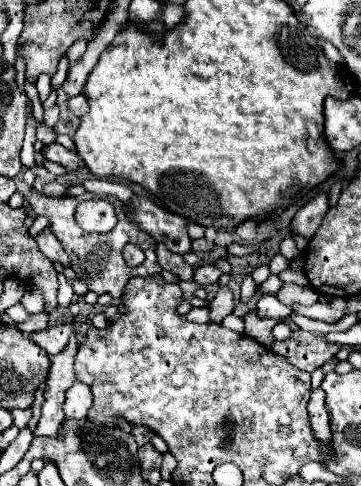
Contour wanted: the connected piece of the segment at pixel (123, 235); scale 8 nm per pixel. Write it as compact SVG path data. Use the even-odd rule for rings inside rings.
M31 189L31 193L27 195L27 201L29 201L29 207L31 207L31 211L35 215L43 215L43 217L49 219L49 225L51 225L53 235L61 241L63 249L67 251L67 255L73 261L73 269L75 269L77 277L83 279L89 285L89 291L95 291L99 295L101 293L109 293L111 297L119 299L121 293L123 293L123 289L125 289L125 283L131 277L161 273L161 267L157 265L157 257L155 257L155 243L157 241L151 235L147 235L145 231L141 231L135 225L135 221L129 219L127 209L123 207L123 203L119 199L115 199L119 223L109 233L85 233L77 225L77 221L75 221L75 207L79 205L79 199L77 197L67 197L67 195L63 195L63 197L47 197L47 195ZM127 243L137 245L145 253L145 261L139 267L129 267L125 263L125 259L123 259L123 247Z

